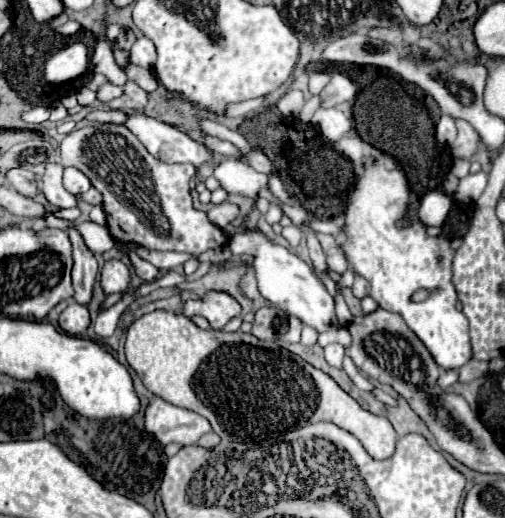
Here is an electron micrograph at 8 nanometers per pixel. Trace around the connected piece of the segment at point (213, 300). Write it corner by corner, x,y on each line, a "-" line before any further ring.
208,293
206,299
188,301
182,307
182,313
186,317
202,315
212,329
220,331
232,317
240,315
240,305
226,293

